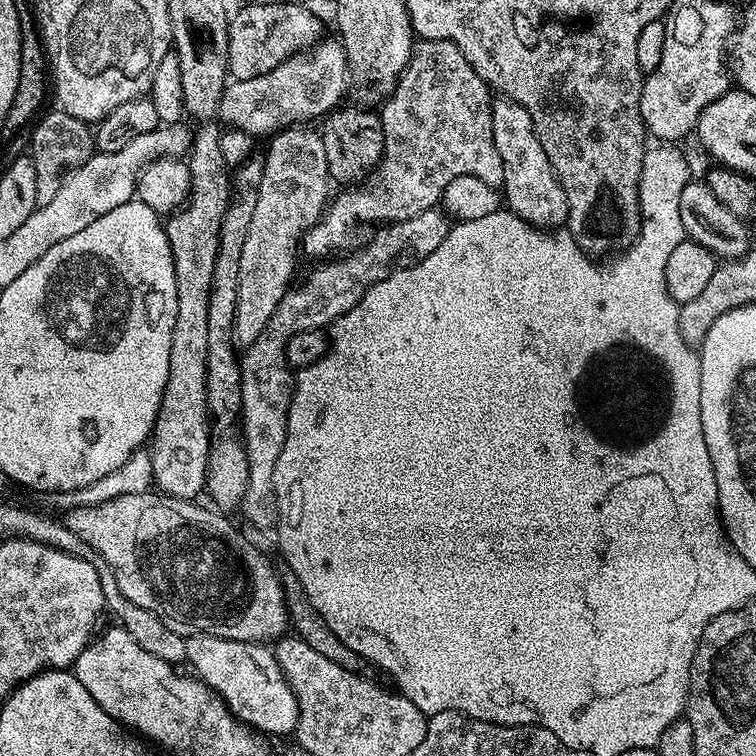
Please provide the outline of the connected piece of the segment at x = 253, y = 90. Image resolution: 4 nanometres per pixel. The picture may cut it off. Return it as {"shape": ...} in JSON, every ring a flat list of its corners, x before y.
{"shape":[[324,38,307,54,294,55,258,78,233,79,222,94,218,116,228,128,237,128,254,138,271,138,283,128,327,116,343,101,340,99,348,82,350,71,343,45,339,39]]}

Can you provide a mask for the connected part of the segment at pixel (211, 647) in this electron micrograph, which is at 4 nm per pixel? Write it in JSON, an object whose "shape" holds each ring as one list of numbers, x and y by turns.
{"shape":[[190,636,185,646,191,671,224,699,225,706,242,724,260,734,269,732,272,736,284,736,287,732,288,735,295,733,300,713,298,702,271,647,217,636]]}

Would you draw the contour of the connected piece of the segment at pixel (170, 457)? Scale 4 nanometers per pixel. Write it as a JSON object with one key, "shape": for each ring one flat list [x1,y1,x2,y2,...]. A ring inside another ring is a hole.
{"shape":[[221,125,194,128,186,163,192,190,186,203,167,217,164,233,174,262,174,290,178,298,174,334,170,334,170,370,150,440,152,478,163,495,192,500,205,491,210,443,210,413,206,394,206,350,210,326,210,282,214,282,214,258,222,218,230,199,230,168,220,145]]}

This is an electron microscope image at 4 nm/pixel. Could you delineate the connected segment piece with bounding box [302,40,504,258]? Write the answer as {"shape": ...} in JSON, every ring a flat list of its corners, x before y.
{"shape":[[420,40,412,51,409,64,406,65,404,72,401,74,395,87,391,89,392,97,384,104,384,109,379,109,378,115,382,126,384,127,384,153,380,159,380,166,375,172,371,173,370,178,363,182,357,183,355,186,348,186,345,192,340,192,331,197,330,203,325,207,321,217,304,233,302,241,302,252,308,256,320,256,316,258,328,258,333,254,344,254,353,249,360,241,360,220,373,220,376,226,387,226,397,224,406,218,414,218,418,214,422,214,422,210,430,210,437,207,444,199,444,191,456,178,463,175,473,175,474,178,480,178,483,182,489,183,490,186,499,189,504,183,504,163,498,154,498,150,494,146,494,130,492,129,492,102,493,93,490,91,488,83,485,82,479,74,470,66,470,62,466,62,466,58,462,54,462,50,458,46,454,46,445,40]]}

